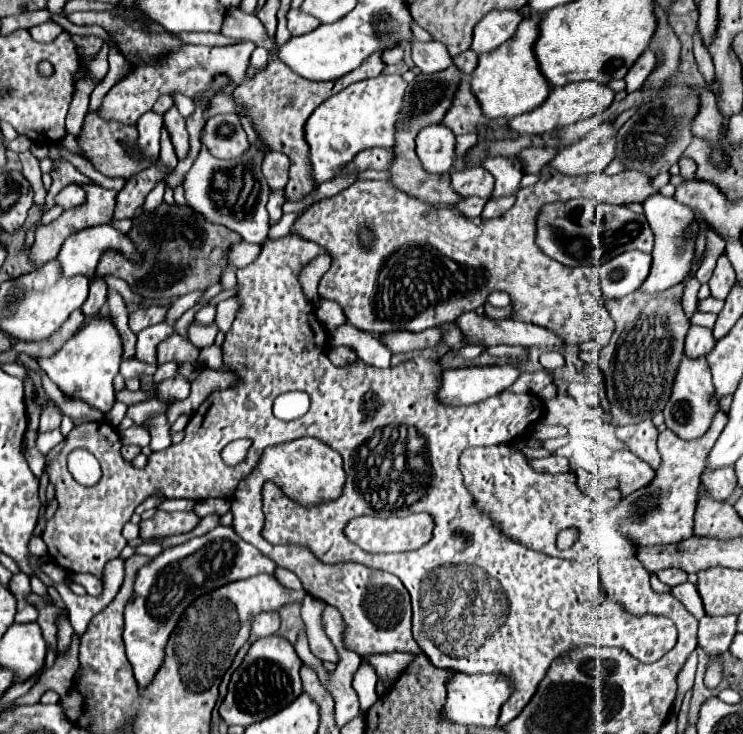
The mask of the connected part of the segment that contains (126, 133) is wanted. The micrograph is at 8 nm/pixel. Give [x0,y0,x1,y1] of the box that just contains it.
[79,113,153,177]

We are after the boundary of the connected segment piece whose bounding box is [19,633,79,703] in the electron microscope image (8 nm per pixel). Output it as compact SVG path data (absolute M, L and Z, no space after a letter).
M75 633L73 639L71 639L71 645L67 649L67 653L59 653L57 655L55 665L41 675L39 683L35 687L31 687L31 691L27 695L19 697L19 703L37 703L47 689L53 689L61 697L65 697L67 691L69 691L69 687L71 687L71 683L73 683L73 675L79 669L77 651L79 651L79 635Z

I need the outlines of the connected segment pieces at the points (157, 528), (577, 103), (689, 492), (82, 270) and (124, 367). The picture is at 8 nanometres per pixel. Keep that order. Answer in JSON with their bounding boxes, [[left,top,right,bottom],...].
[[141,511,199,541],[509,81,613,135],[613,411,727,547],[57,225,141,277],[119,357,157,379]]

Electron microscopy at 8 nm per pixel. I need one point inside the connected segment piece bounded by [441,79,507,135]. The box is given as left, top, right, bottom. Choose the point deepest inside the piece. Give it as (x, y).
(463, 117)

